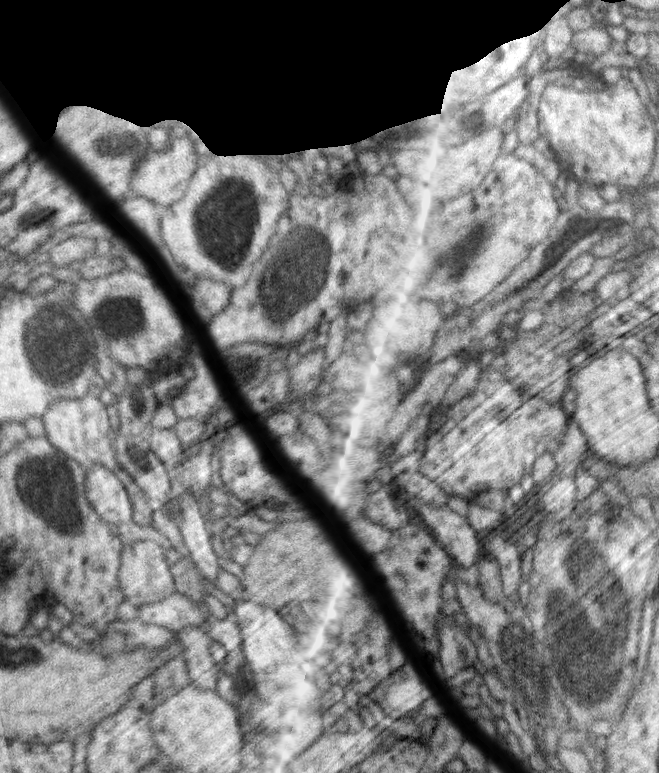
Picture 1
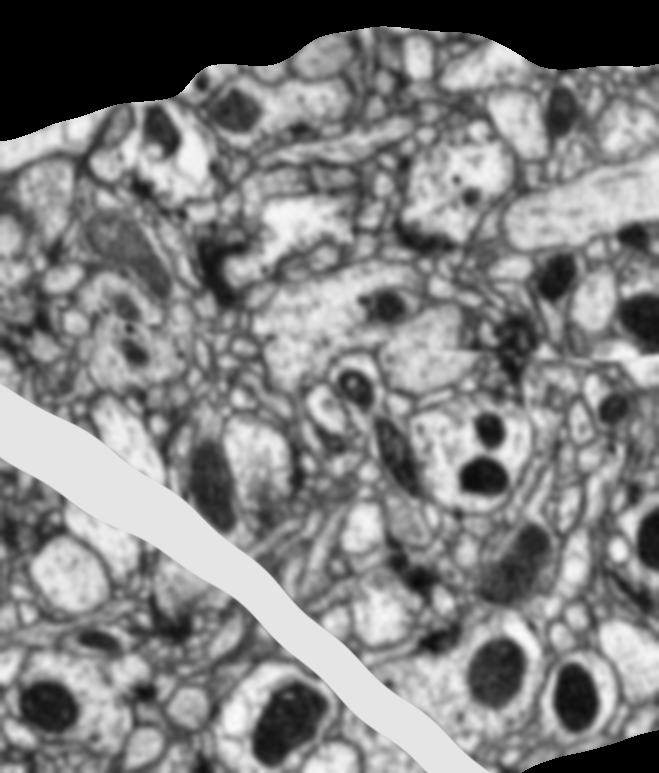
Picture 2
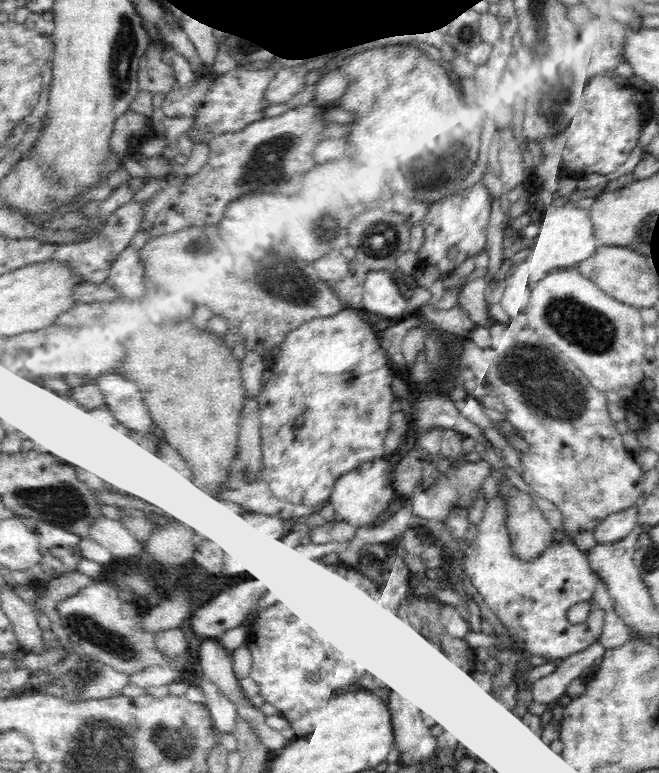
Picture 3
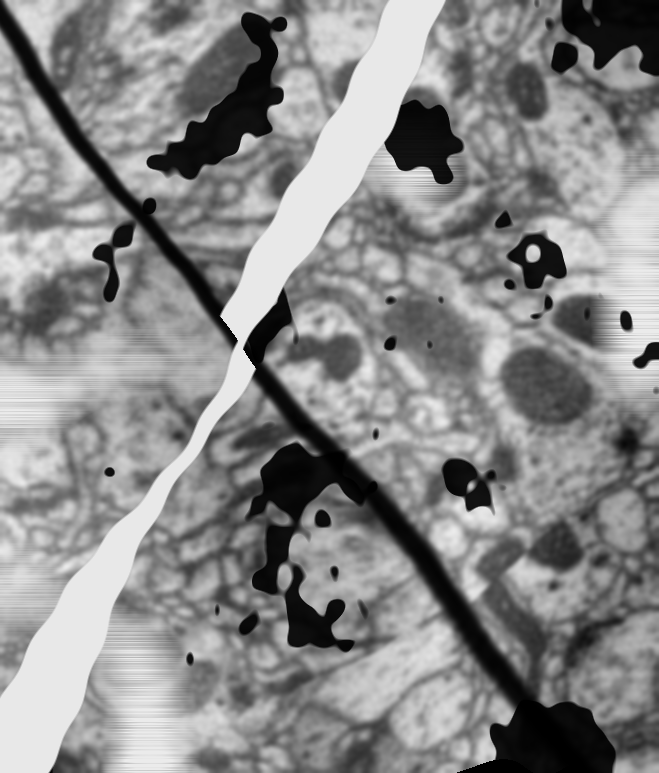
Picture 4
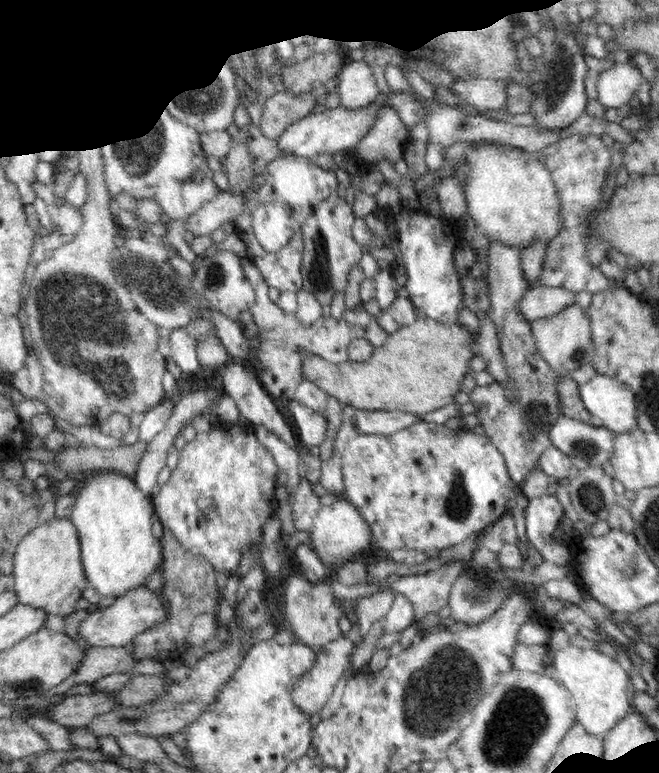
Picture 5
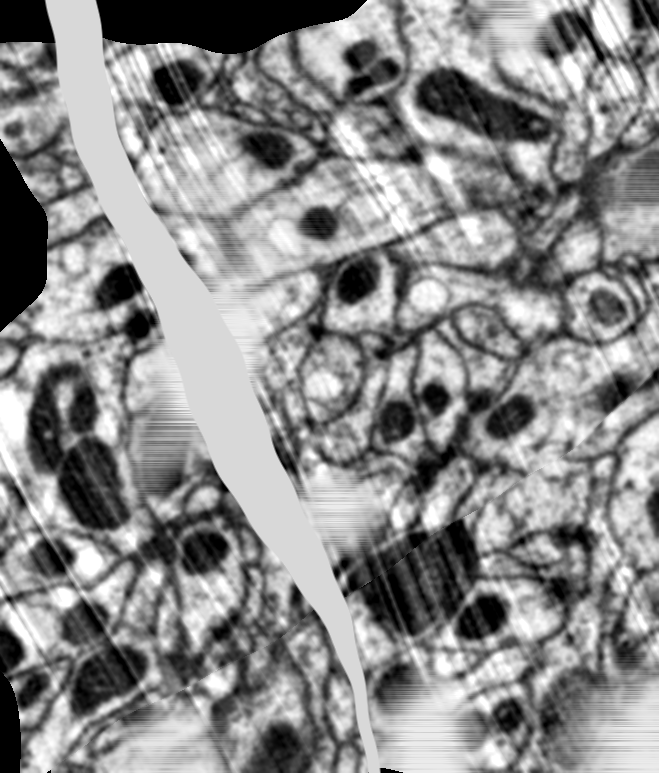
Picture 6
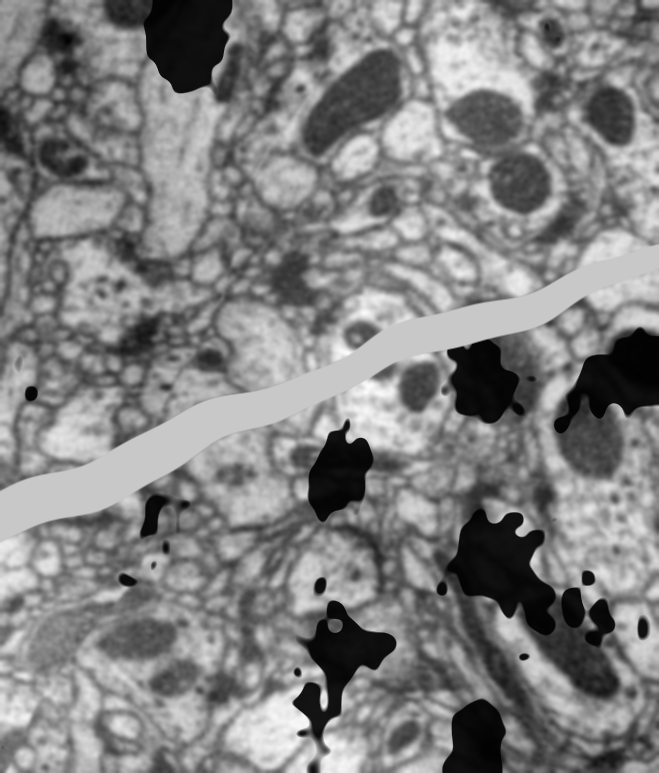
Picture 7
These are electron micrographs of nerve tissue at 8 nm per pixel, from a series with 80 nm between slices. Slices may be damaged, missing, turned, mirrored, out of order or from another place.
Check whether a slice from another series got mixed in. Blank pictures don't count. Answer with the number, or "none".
6

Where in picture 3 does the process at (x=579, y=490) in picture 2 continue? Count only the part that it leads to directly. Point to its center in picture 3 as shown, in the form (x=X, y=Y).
(x=381, y=292)

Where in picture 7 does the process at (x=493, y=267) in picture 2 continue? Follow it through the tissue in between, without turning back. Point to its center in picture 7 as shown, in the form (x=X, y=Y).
(x=206, y=268)

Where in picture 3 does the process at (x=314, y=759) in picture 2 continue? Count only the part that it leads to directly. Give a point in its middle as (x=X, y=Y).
(x=613, y=561)

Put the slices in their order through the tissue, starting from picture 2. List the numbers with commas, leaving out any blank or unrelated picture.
2, 7, 4, 1, 5, 3

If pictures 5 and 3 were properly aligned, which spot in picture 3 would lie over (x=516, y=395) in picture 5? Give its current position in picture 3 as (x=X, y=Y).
(x=248, y=292)

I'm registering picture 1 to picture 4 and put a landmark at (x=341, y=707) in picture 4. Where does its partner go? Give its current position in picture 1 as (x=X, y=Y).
(x=647, y=463)

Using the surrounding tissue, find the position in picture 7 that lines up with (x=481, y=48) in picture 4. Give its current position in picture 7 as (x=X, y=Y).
(x=574, y=71)

